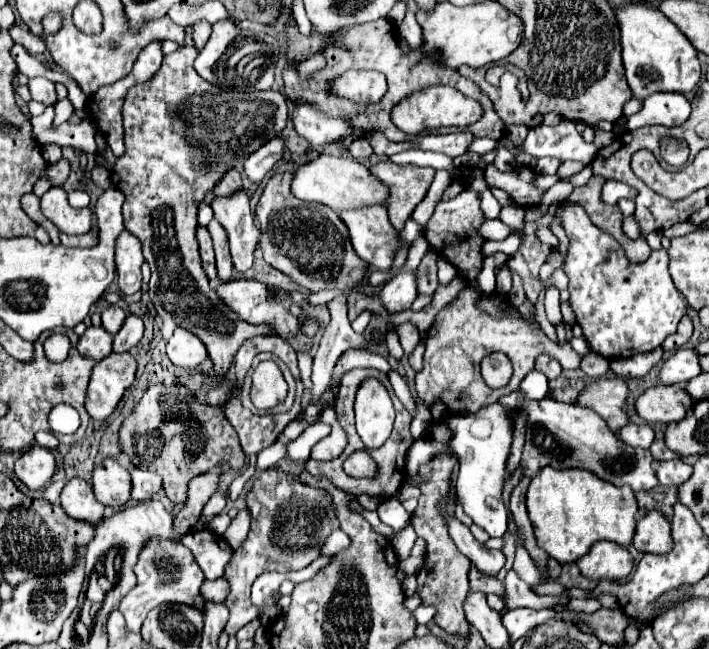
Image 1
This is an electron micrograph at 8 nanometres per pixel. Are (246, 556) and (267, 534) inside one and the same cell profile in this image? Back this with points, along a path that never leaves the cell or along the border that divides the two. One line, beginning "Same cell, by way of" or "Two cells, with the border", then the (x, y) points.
Same cell, by way of (256, 546)

